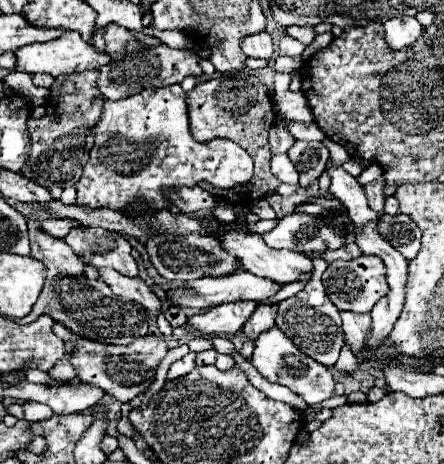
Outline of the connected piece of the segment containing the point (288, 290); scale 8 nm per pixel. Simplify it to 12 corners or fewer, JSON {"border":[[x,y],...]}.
{"border":[[306,283],[284,285],[276,295],[260,303],[280,303],[286,297],[292,297]]}

